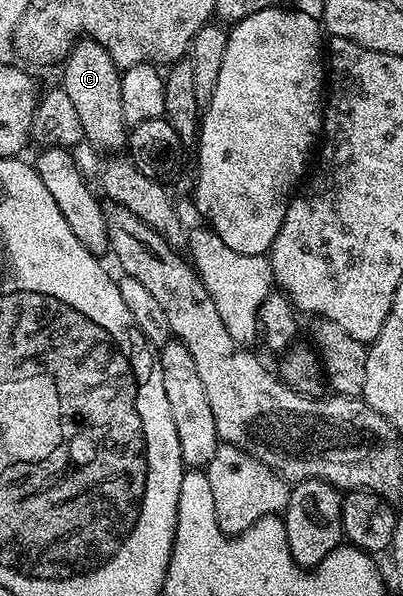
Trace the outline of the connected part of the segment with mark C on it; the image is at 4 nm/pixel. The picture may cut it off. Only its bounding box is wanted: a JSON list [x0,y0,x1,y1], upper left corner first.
[60,37,128,153]

